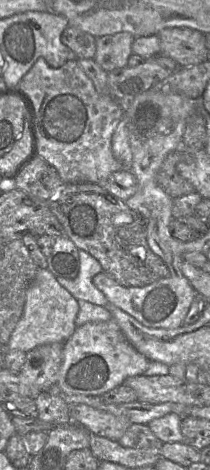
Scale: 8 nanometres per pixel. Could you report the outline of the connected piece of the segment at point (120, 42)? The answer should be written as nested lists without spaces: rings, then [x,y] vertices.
[[[120,32],[96,38],[96,53],[93,60],[106,72],[127,66],[132,55],[131,46],[135,37]]]

